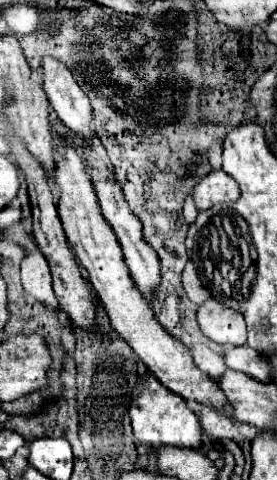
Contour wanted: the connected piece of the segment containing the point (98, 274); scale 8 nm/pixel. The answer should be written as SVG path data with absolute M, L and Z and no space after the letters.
M69 146L63 154L55 152L53 180L55 180L55 190L59 196L57 212L59 212L67 242L73 248L79 264L87 270L91 286L99 294L115 332L121 334L121 338L133 348L133 352L141 358L141 362L149 368L149 372L161 384L165 384L171 392L177 392L185 400L197 400L197 402L209 404L217 410L223 410L227 416L231 416L231 410L225 406L225 396L221 394L219 386L211 382L209 376L203 374L195 366L189 348L181 346L175 338L171 338L163 330L153 310L145 306L145 298L137 294L137 288L133 286L133 280L129 278L129 270L125 270L121 246L115 238L115 232L111 230L111 226L107 224L107 220L103 218L99 210L99 202L97 202L91 178L87 174L85 162L81 160L81 156L77 154L73 146Z

